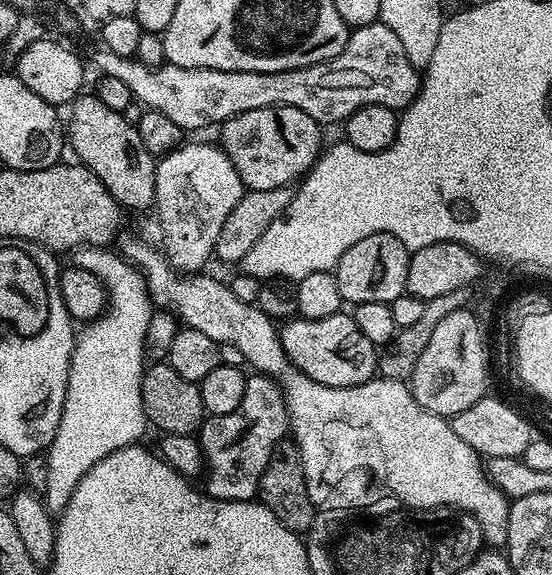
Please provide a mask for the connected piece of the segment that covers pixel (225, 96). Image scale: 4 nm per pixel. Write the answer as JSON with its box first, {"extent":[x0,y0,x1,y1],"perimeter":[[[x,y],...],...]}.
{"extent":[97,20,422,132],"perimeter":[[[380,20],[356,27],[350,33],[343,52],[339,52],[339,56],[335,56],[330,62],[320,62],[298,70],[283,72],[235,72],[207,68],[179,68],[168,64],[148,66],[138,62],[136,57],[115,56],[115,52],[104,48],[98,51],[97,66],[101,69],[102,75],[115,76],[122,84],[127,84],[134,99],[140,102],[142,107],[163,112],[163,116],[168,116],[173,123],[179,124],[182,132],[201,130],[204,126],[216,127],[237,114],[268,106],[299,108],[299,112],[307,112],[307,116],[311,116],[319,124],[344,123],[346,118],[350,118],[356,110],[364,106],[382,106],[400,112],[415,100],[422,79],[418,67],[413,66],[411,60],[407,60],[407,52],[403,52],[399,36],[395,36],[395,32],[391,32],[391,28],[384,26]]]}

